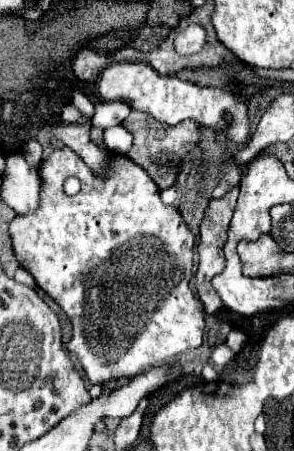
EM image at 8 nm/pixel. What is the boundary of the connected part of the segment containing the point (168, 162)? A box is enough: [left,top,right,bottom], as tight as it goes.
[121,110,201,190]

